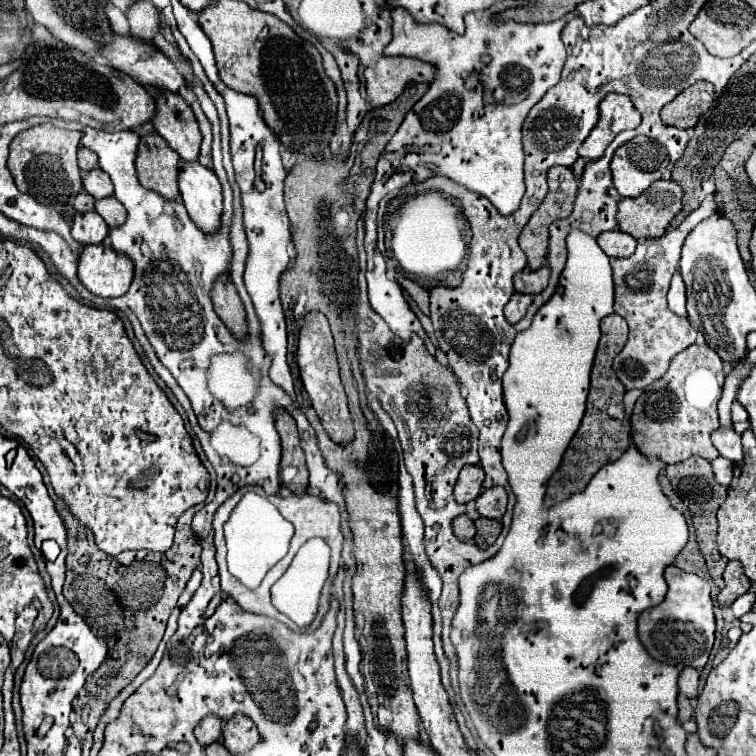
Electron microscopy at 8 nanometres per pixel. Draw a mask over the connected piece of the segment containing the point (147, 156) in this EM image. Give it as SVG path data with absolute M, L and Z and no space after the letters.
M158 134L142 138L138 148L136 170L140 184L148 190L158 192L166 200L176 200L178 190L178 154Z

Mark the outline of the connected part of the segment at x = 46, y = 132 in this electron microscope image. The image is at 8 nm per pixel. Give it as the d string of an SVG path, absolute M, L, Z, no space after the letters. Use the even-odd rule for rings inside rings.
M46 122L20 132L10 144L8 168L16 180L18 190L24 194L30 194L40 204L54 208L66 218L74 216L72 202L76 194L82 190L82 176L76 162L80 138L82 138L82 132L70 132ZM26 176L28 176L28 182L26 182Z

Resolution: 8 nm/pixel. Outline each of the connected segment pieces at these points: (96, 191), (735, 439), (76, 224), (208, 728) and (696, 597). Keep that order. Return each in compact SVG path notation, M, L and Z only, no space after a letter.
M94 168L94 170L90 170L90 172L84 174L84 190L90 196L94 196L96 200L100 200L100 198L112 196L114 186L112 186L110 176L102 168Z
M718 428L716 432L712 432L712 442L718 448L720 456L732 460L732 462L740 462L742 460L742 444L740 444L740 436L732 430L732 428Z
M96 212L76 214L72 222L72 236L80 244L102 244L102 240L108 236L106 222Z
M206 716L194 730L196 740L202 746L210 746L222 738L222 720L216 716Z
M668 566L664 570L664 578L668 582L668 594L664 602L644 610L638 616L638 638L648 654L658 662L702 668L712 650L716 630L710 584L696 574L682 572L678 566Z

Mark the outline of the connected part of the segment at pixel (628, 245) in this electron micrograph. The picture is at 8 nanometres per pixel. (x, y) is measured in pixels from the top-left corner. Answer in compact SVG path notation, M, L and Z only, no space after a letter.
M620 230L612 232L602 232L598 236L598 246L608 254L608 256L630 256L636 248L636 240Z

